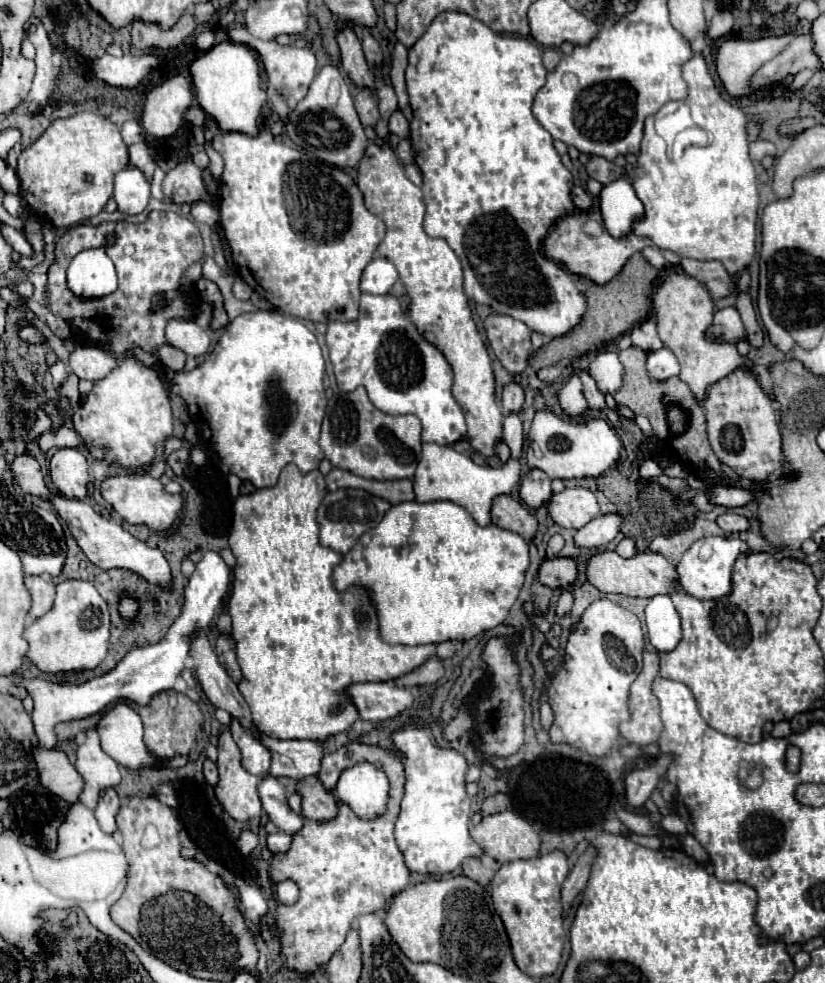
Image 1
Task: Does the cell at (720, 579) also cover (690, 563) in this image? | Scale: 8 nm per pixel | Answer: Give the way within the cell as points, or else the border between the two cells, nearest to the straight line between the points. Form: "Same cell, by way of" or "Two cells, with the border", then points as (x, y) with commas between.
Same cell, by way of (702, 577)

